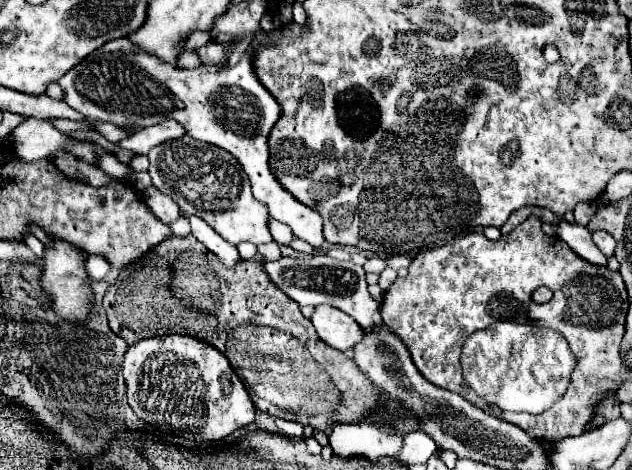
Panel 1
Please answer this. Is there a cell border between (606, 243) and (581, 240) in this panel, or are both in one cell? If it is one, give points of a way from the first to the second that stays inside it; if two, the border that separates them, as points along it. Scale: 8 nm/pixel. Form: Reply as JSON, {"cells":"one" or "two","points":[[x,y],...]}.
{"cells":"two","points":[[591,233],[594,244],[608,257]]}

